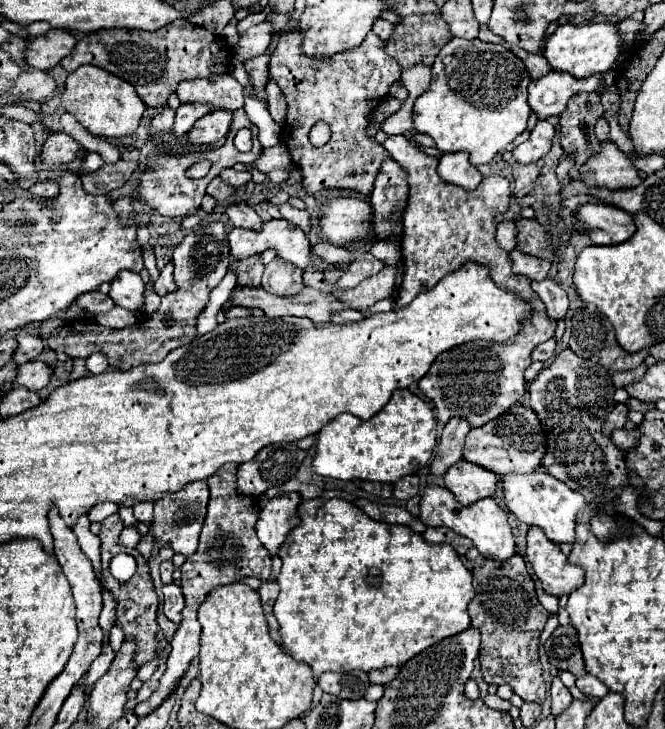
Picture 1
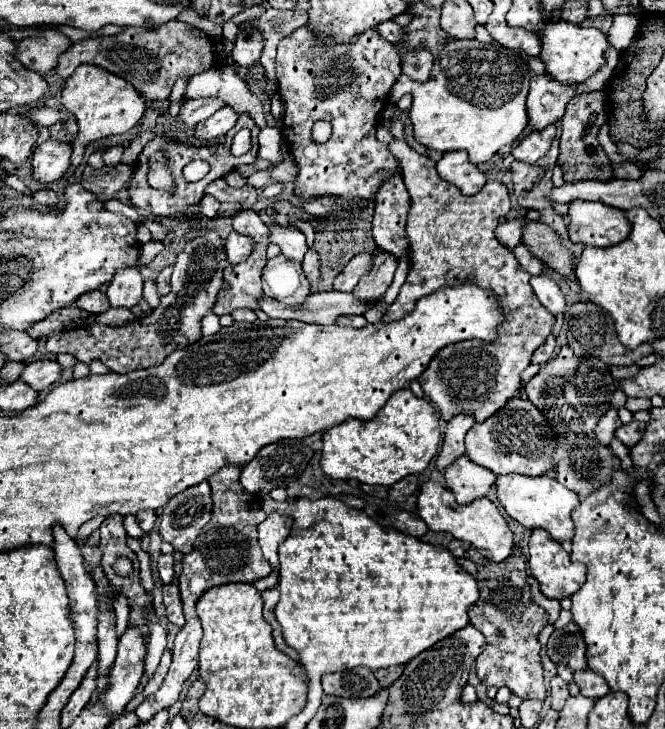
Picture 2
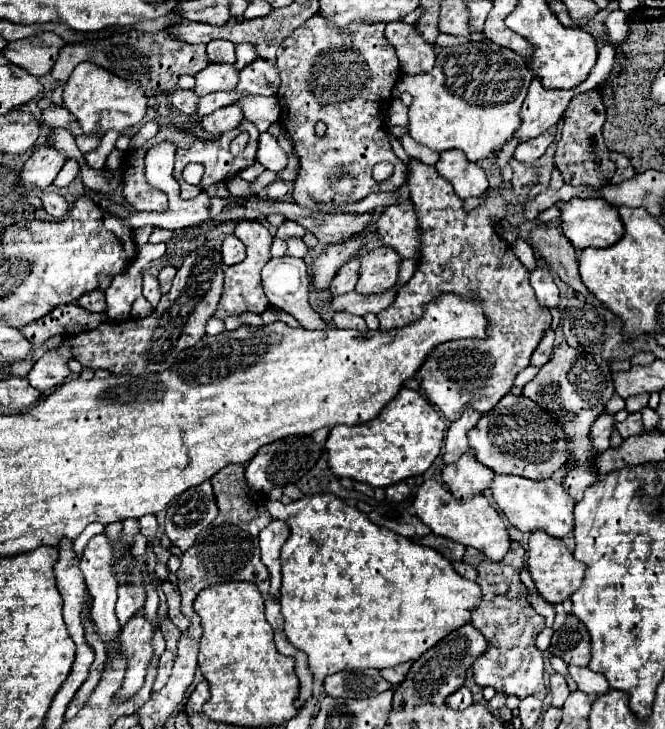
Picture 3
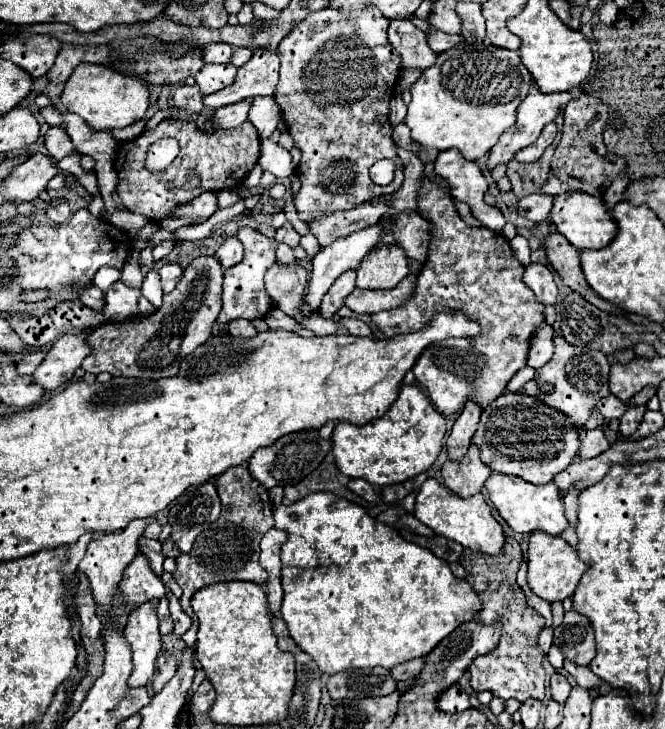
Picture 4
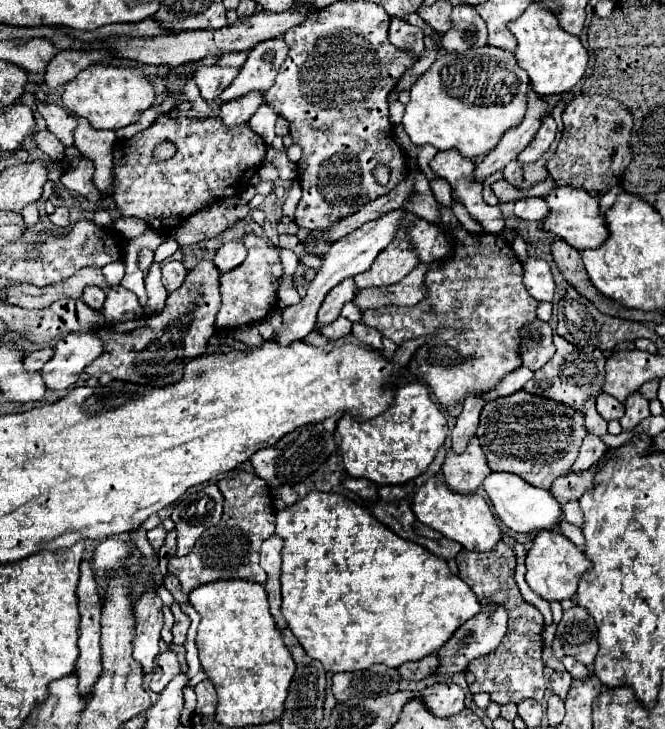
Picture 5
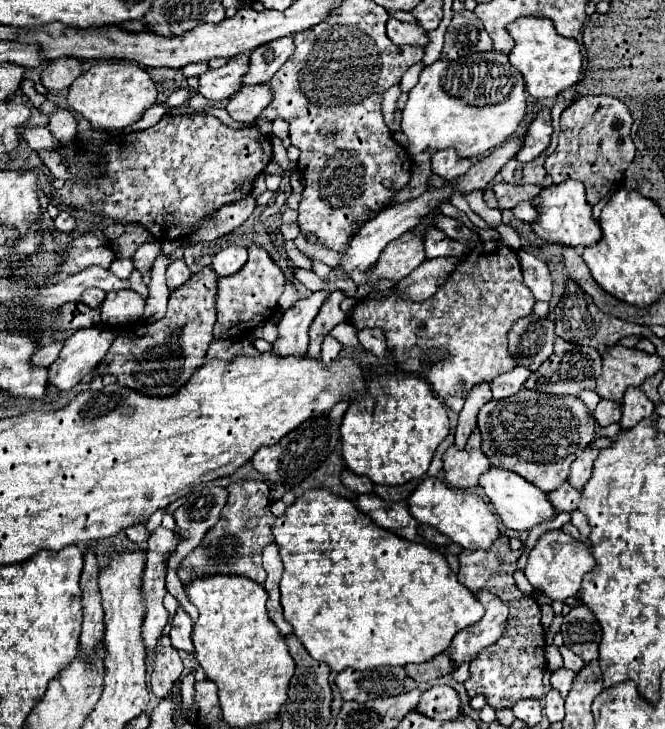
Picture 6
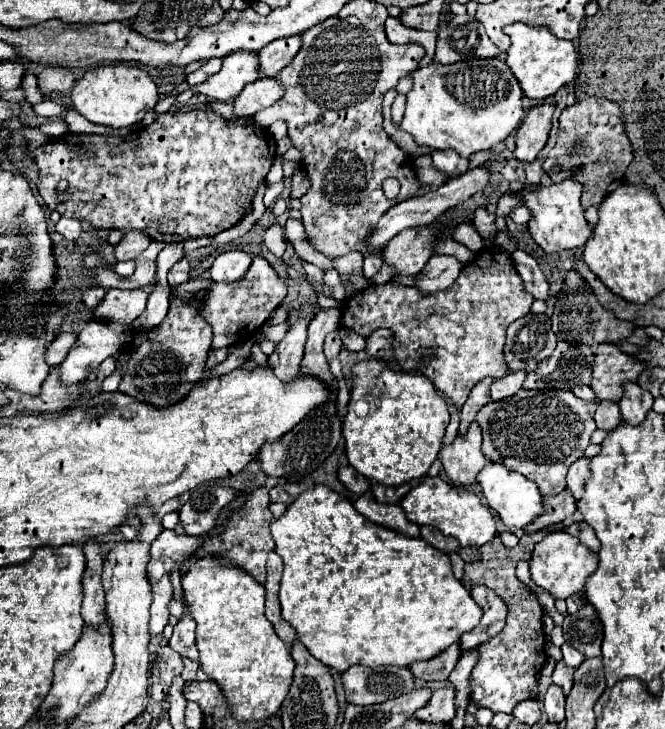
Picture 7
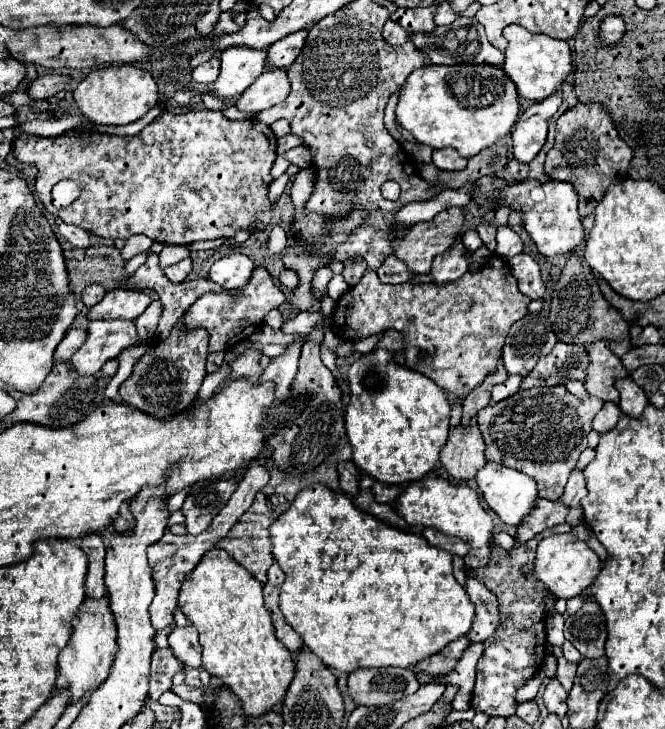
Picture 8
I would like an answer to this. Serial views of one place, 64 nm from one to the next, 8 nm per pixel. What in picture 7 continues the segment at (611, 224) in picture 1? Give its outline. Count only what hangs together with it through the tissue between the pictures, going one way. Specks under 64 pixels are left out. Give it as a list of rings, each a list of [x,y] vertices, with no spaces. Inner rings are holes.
[[[564,180],[550,186],[526,186],[522,190],[524,204],[532,210],[532,218],[528,222],[528,230],[532,238],[546,250],[546,252],[560,252],[560,250],[574,250],[586,246],[586,242],[594,234],[594,226],[586,222],[584,208],[580,204],[582,188],[576,180]]]

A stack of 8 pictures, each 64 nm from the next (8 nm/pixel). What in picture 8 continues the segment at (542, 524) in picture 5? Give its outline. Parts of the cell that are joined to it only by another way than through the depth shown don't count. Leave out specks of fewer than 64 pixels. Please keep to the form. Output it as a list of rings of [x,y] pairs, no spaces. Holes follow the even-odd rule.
[[[486,462],[486,466],[482,470],[478,470],[478,474],[476,474],[476,482],[478,482],[478,488],[482,490],[486,504],[500,516],[500,520],[504,524],[518,526],[524,520],[524,516],[528,516],[532,512],[532,508],[536,508],[536,498],[538,498],[536,482],[518,470],[510,470],[502,464]]]

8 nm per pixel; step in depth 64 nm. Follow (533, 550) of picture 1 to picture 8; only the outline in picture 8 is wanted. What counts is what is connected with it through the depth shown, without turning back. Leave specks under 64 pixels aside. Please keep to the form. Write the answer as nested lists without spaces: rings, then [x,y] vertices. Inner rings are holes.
[[[552,534],[544,538],[538,548],[536,548],[536,562],[534,562],[534,572],[532,576],[546,586],[550,594],[556,598],[574,598],[578,596],[584,588],[588,588],[594,578],[600,572],[600,558],[590,550],[582,540],[574,538],[572,534]]]

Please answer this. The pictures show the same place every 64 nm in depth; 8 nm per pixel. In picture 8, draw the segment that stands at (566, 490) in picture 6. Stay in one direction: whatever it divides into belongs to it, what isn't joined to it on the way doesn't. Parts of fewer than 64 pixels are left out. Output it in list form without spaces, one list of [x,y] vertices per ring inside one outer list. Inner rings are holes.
[[[538,498],[536,500],[536,508],[524,518],[524,522],[518,526],[518,544],[524,544],[526,540],[534,538],[536,534],[540,534],[542,530],[562,524],[568,516],[570,508],[566,504],[560,504],[560,500],[544,500]]]

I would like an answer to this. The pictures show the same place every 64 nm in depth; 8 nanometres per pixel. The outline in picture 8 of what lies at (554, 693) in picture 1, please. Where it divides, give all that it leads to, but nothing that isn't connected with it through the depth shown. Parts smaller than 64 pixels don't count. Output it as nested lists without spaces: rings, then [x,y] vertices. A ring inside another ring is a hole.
[[[558,658],[558,670],[556,670],[556,680],[570,690],[572,682],[574,682],[574,674],[576,674],[576,664],[566,662],[566,658]]]

